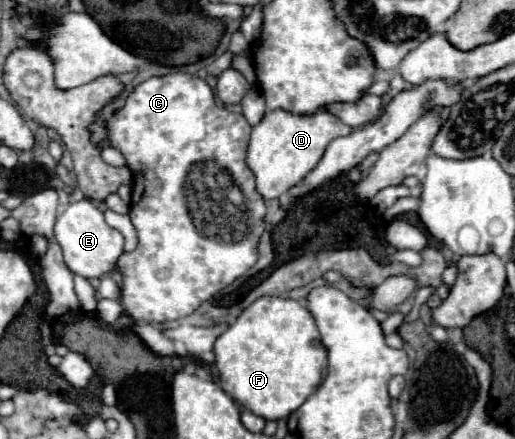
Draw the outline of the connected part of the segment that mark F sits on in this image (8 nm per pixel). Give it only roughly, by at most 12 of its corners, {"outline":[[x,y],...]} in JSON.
{"outline":[[260,297],[214,343],[220,387],[266,421],[320,385],[312,313]]}

